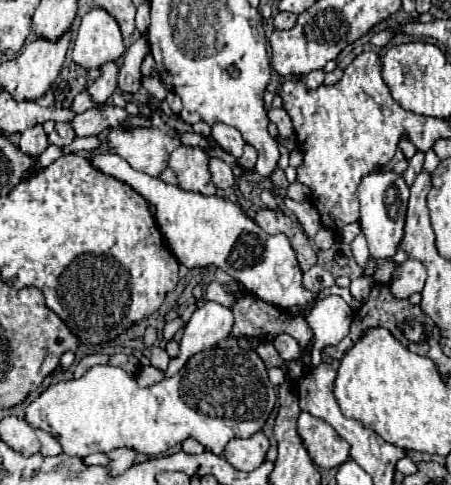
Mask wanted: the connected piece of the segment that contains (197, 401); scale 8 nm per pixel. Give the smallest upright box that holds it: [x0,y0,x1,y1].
[24,346,274,458]

